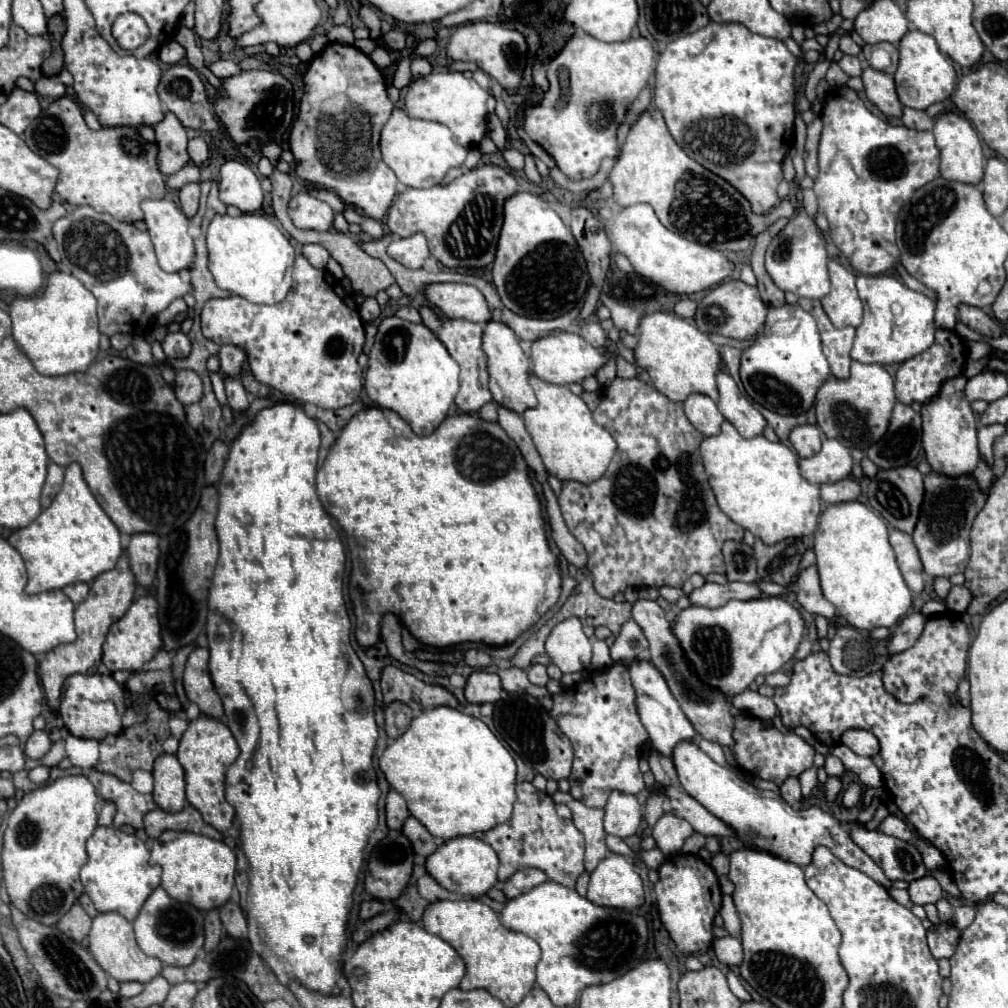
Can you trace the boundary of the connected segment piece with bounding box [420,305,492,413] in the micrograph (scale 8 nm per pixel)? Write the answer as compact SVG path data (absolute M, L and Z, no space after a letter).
M432 305L420 307L420 317L422 317L422 323L436 335L438 341L444 343L444 347L448 349L452 359L460 365L460 391L456 395L456 405L464 413L476 413L482 405L492 401L492 395L490 395L490 389L488 389L488 377L490 377L488 375L488 357L482 349L484 325L472 323L472 321L466 321L466 319L444 317Z

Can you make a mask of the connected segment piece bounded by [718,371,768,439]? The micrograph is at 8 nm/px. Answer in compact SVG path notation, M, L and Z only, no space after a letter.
M728 371L718 373L718 409L724 415L726 421L730 421L738 433L746 439L758 437L764 433L768 421L762 417L762 413L740 393L734 379L728 375Z

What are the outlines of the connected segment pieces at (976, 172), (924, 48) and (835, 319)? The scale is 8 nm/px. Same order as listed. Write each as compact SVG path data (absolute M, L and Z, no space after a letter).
M942 113L936 119L934 125L934 137L936 137L936 147L940 149L940 171L942 177L948 181L960 181L968 185L978 185L984 177L984 165L986 157L982 151L982 143L978 137L978 131L972 127L972 123L960 115L954 113Z
M908 31L898 43L898 51L900 51L900 65L894 79L902 105L912 109L928 109L932 103L946 101L952 97L956 87L956 69L952 61L938 49L934 37L920 31Z
M838 261L828 263L832 291L822 299L822 307L834 327L858 327L862 323L862 301L854 287L854 273Z

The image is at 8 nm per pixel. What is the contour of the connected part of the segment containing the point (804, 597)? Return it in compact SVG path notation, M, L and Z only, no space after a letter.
M816 565L806 567L804 571L800 571L796 583L796 599L798 603L812 615L824 615L826 619L834 619L836 615L836 607L822 595L820 589L820 577L818 577L818 569Z

